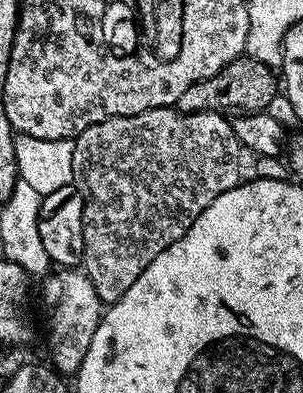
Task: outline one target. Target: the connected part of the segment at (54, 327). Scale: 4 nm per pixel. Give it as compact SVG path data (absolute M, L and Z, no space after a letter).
M53 269L40 280L41 303L45 306L45 315L49 318L49 355L53 358L52 366L62 376L76 376L83 365L83 357L87 357L87 349L91 349L91 337L95 337L95 329L103 314L103 304L99 293L95 293L95 285L91 285L88 275L81 269Z

